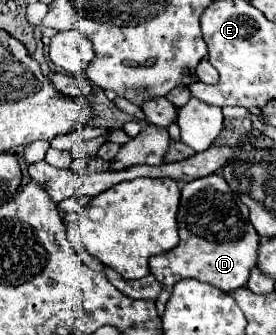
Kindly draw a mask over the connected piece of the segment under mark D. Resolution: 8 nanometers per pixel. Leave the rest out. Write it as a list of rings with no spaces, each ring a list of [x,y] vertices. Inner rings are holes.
[[[210,174],[182,186],[178,232],[180,242],[174,250],[150,258],[150,272],[156,280],[172,288],[184,278],[196,278],[218,286],[224,292],[234,292],[246,286],[252,266],[256,266],[260,236],[248,220],[246,204],[240,202],[222,176]]]

